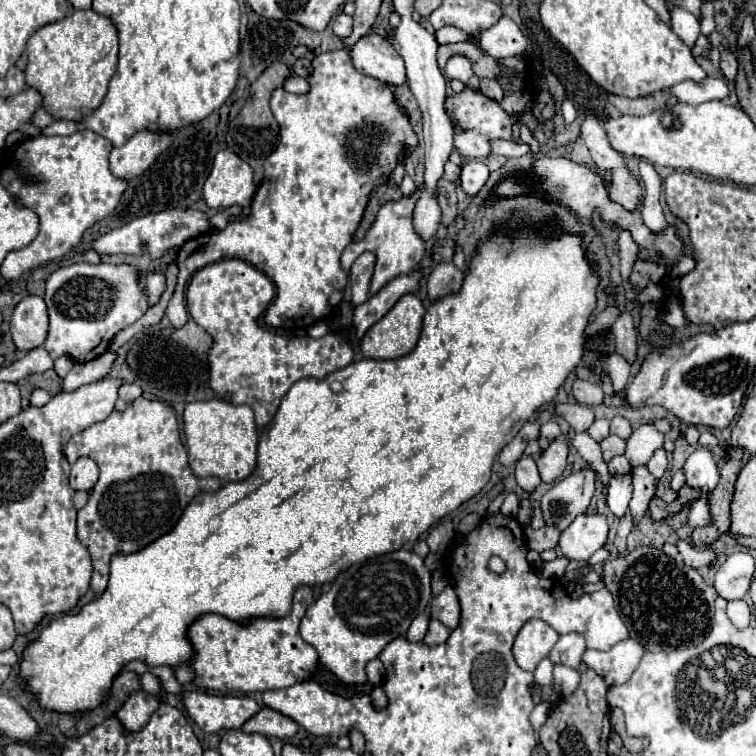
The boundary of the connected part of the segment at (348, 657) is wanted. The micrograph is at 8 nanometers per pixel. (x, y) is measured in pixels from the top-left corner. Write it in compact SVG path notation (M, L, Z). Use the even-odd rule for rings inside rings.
M397 549L393 553L385 553L373 557L365 563L355 563L331 583L329 591L323 593L301 619L301 637L313 645L319 653L319 661L333 673L337 679L349 685L365 685L365 665L375 659L387 643L395 637L405 635L411 621L427 607L431 599L431 573L423 565L423 559L417 553L409 553L405 549Z

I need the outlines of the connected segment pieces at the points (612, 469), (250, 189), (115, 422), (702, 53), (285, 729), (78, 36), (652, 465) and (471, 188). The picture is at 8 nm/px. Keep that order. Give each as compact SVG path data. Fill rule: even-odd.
M624 455L615 456L608 462L608 469L611 474L631 474L633 467Z
M229 149L219 151L203 185L203 199L211 209L249 205L255 195L253 169Z
M139 397L133 403L129 403L129 407L123 413L113 411L105 421L93 423L91 427L75 433L65 445L63 453L69 463L74 463L82 455L87 455L97 463L101 471L97 485L89 493L87 505L79 511L77 517L77 537L81 539L83 545L87 545L93 559L91 591L95 595L97 593L101 595L107 589L109 563L113 555L117 553L127 555L145 549L149 543L169 533L177 525L185 507L197 493L217 491L221 487L221 481L217 477L197 479L191 473L187 465L187 449L179 439L179 425L173 409L169 405L163 405L159 401L149 401L145 397Z
M699 35L697 37L697 41L695 41L695 45L693 45L693 49L691 49L691 53L693 53L693 57L703 57L703 59L709 59L709 53L711 53L711 41L709 41L709 37L707 35Z
M263 707L259 713L255 713L243 727L241 727L245 733L261 733L265 737L277 737L277 739L291 739L299 725L277 713L275 709L269 709L269 707Z
M77 9L71 15L67 15L61 21L49 23L35 31L31 39L27 41L27 55L29 63L25 69L25 81L29 87L39 89L43 97L43 107L55 117L55 119L81 119L83 115L95 111L103 97L107 95L109 79L113 77L117 69L117 51L119 51L119 33L111 17L101 15L93 9Z
M657 449L657 451L653 453L653 457L651 457L649 463L647 463L647 469L649 469L649 473L655 475L657 479L665 473L665 469L667 469L667 455L665 455L665 449Z
M465 163L463 165L463 173L461 173L461 189L469 195L475 197L481 187L487 183L489 179L489 169L485 163Z

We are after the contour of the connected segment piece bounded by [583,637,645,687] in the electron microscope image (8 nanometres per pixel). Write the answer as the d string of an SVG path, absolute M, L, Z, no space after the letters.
M629 637L617 643L609 651L587 649L583 653L583 663L591 667L595 673L599 673L603 681L613 687L613 685L623 685L629 681L629 677L641 663L643 655L645 655L645 647L633 637Z

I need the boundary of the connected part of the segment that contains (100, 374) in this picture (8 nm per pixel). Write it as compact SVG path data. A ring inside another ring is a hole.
M107 349L97 359L91 359L85 363L75 363L75 367L63 379L63 391L75 391L81 385L89 385L89 383L95 383L95 381L107 377L109 371L113 369L115 359L117 359L117 353Z

